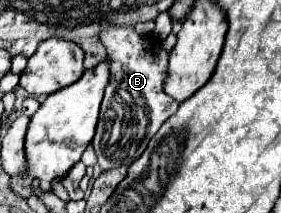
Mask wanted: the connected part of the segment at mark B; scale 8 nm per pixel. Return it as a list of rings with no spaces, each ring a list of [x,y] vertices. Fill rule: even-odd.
[[[110,27],[100,31],[100,39],[110,55],[110,83],[104,93],[100,119],[94,135],[98,165],[102,171],[130,165],[144,151],[160,125],[176,113],[178,103],[164,93],[168,51],[158,49],[158,41],[138,35],[132,27]]]

